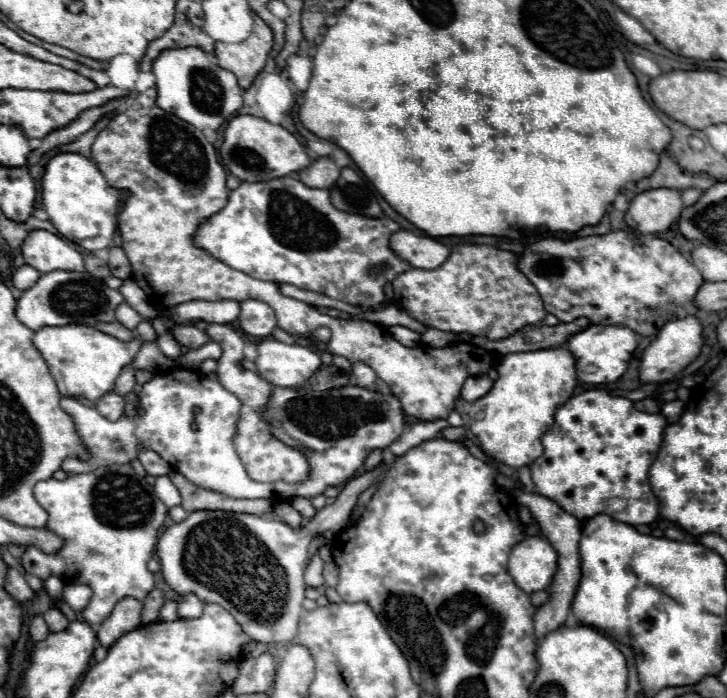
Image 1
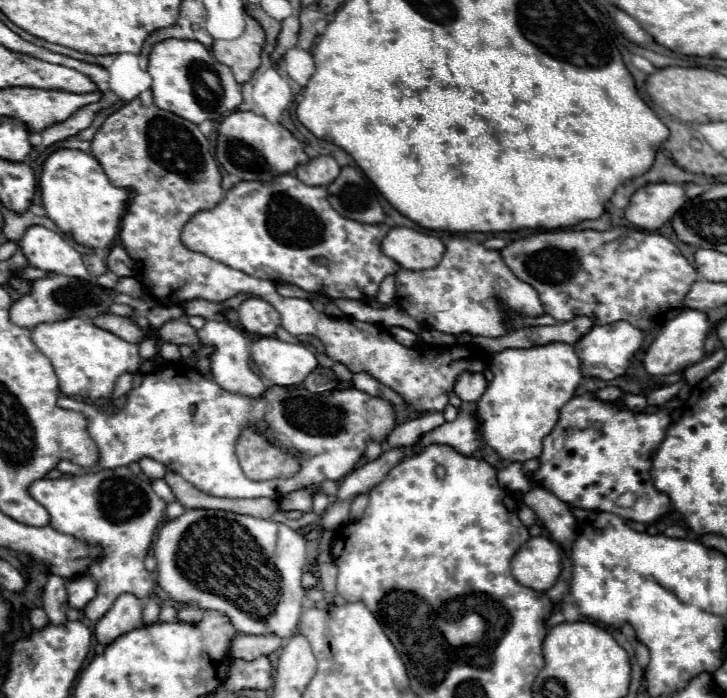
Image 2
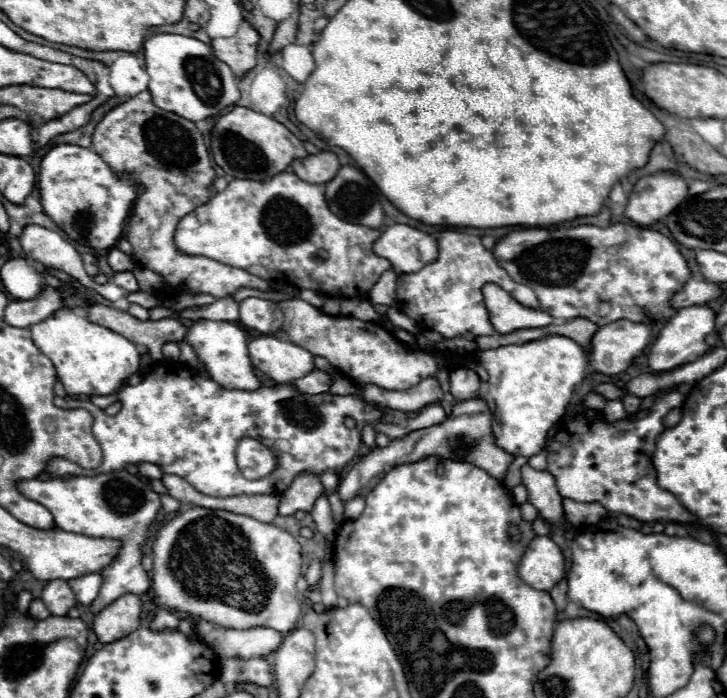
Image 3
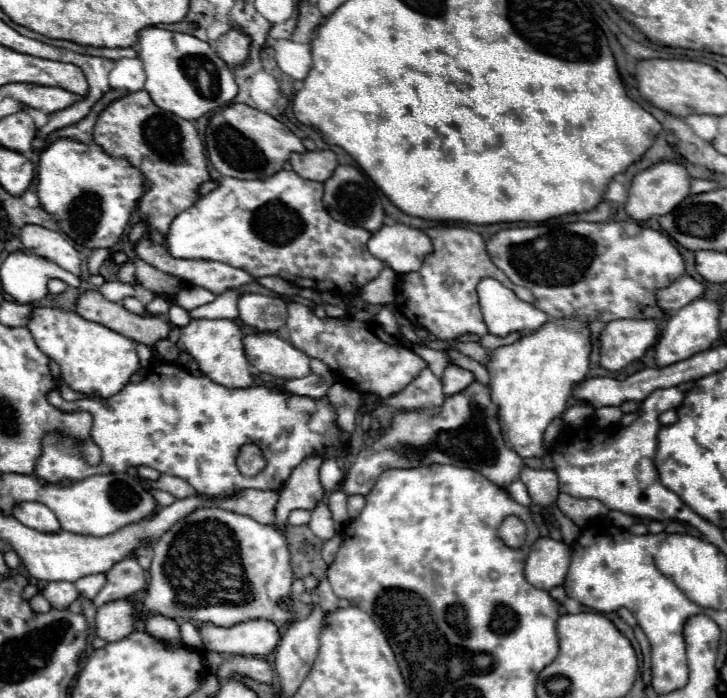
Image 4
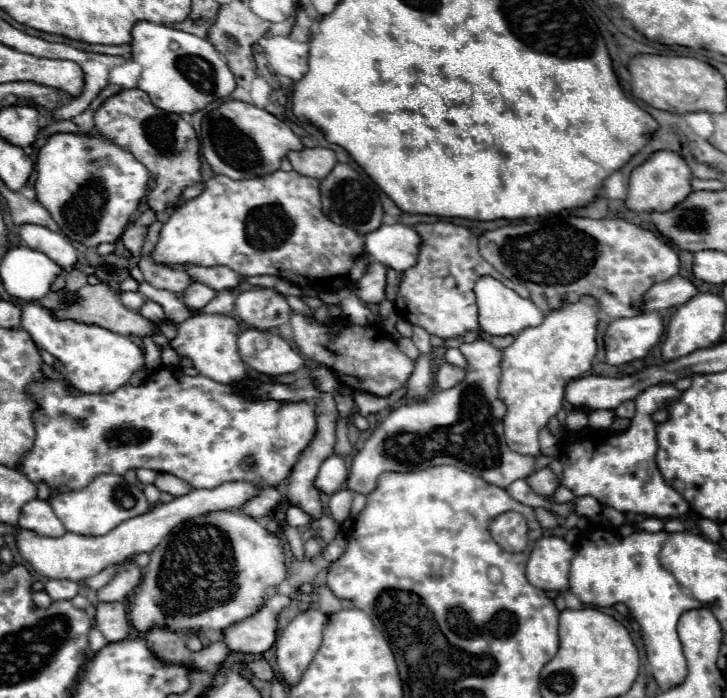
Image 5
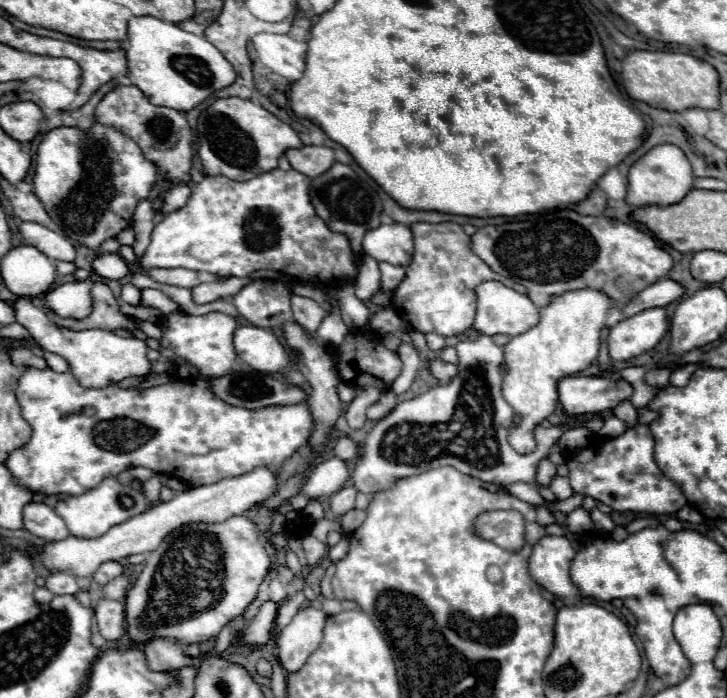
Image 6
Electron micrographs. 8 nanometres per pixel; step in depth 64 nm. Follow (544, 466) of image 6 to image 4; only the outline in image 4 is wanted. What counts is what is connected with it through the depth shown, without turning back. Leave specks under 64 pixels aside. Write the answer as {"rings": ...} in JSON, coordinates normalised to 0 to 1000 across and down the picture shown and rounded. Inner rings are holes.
{"rings":[[[721,668],[715,676],[715,688],[724,693],[729,713],[737,725],[751,728],[765,722],[770,702],[768,702],[768,688],[762,673],[735,673]]]}

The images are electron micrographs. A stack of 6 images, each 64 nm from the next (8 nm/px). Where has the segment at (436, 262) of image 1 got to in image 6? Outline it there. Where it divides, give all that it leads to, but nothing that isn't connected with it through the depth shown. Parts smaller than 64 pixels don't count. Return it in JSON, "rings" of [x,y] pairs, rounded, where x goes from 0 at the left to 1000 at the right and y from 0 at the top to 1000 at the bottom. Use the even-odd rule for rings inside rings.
{"rings":[[[525,321],[501,338],[501,361],[520,375],[539,381],[561,381],[569,364],[569,335],[556,321]]]}

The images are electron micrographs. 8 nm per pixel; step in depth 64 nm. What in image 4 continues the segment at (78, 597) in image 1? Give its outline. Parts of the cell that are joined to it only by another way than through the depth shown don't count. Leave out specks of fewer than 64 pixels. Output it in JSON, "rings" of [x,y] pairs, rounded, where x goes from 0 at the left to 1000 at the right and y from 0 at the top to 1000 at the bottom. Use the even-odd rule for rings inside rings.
{"rings":[[[127,822],[127,825],[116,825],[105,834],[105,845],[110,848],[110,854],[116,860],[129,860],[129,854],[135,851],[135,845],[143,840],[146,825],[143,822]]]}

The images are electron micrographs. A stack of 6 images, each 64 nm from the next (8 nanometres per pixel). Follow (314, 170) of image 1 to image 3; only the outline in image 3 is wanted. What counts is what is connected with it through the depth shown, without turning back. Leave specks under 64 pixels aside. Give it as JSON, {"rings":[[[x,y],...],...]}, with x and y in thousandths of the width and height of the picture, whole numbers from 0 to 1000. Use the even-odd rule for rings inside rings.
{"rings":[[[440,218],[432,223],[421,223],[418,229],[404,229],[402,244],[418,261],[448,264],[462,252],[468,235],[459,218]]]}

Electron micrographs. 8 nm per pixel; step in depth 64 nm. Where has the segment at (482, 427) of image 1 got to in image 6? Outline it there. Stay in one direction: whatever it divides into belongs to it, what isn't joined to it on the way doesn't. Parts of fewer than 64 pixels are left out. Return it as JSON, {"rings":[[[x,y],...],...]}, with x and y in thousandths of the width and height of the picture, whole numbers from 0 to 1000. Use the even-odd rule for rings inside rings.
{"rings":[[[798,415],[798,418],[779,418],[776,424],[768,424],[759,430],[757,438],[748,438],[743,444],[743,464],[735,470],[707,481],[696,496],[693,496],[693,547],[691,547],[691,567],[693,573],[704,582],[707,596],[713,596],[713,605],[702,613],[699,619],[699,633],[702,639],[715,648],[715,650],[729,650],[737,645],[737,630],[735,630],[735,613],[748,605],[768,582],[768,547],[779,539],[790,539],[801,530],[806,530],[817,513],[823,510],[825,499],[825,470],[834,467],[834,447],[842,441],[842,430],[831,424],[828,418],[820,415]]]}

